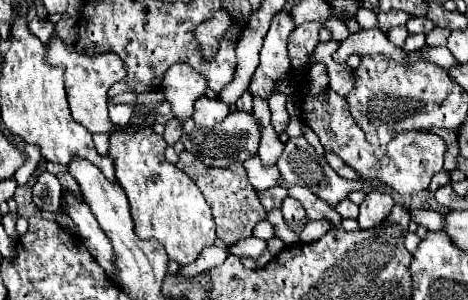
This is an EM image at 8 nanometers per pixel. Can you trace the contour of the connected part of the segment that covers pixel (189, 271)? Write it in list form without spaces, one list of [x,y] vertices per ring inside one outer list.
[[[207,246],[201,256],[193,262],[193,264],[187,264],[185,268],[181,268],[181,276],[195,276],[199,272],[205,272],[205,270],[211,270],[215,266],[221,266],[225,262],[225,258],[229,256],[231,252],[227,248],[217,248],[217,246]]]

